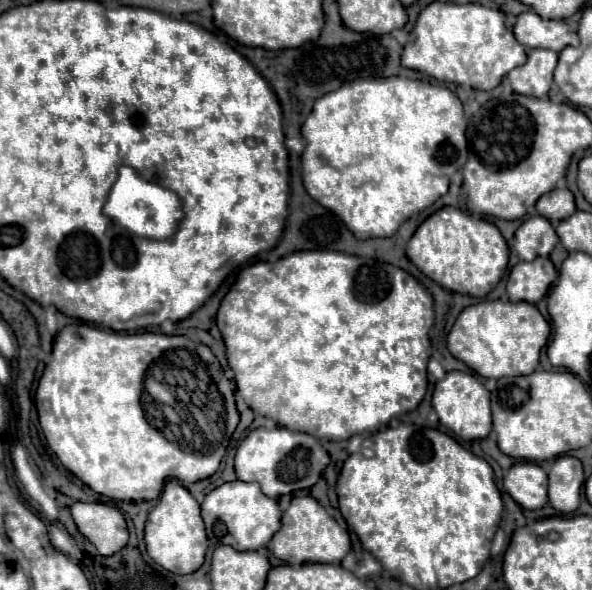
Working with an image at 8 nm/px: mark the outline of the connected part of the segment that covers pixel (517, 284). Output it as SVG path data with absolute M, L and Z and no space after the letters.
M549 257L519 261L509 273L507 295L513 303L517 301L539 303L555 279L557 279L557 271Z

